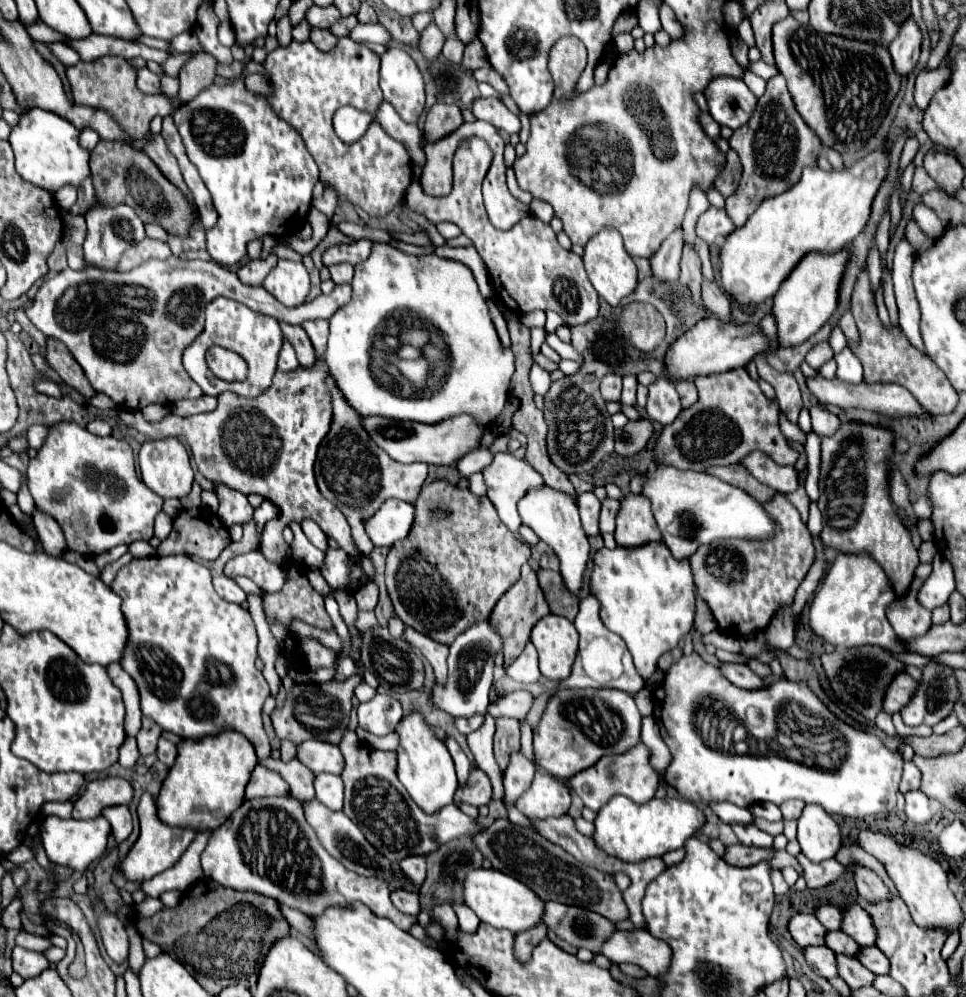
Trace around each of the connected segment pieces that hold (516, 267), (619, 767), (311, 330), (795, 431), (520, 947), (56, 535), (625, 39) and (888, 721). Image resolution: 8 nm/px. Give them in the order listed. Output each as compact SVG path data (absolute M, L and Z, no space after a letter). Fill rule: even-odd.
M482 138L464 140L454 154L454 188L448 196L436 198L422 190L420 180L414 180L406 194L406 204L412 212L424 216L434 226L440 222L454 222L474 242L480 258L484 260L494 292L498 298L518 314L534 310L554 310L568 326L586 324L598 316L598 294L586 278L582 256L564 250L550 224L528 214L516 226L502 232L488 220L482 200L482 180L490 168L492 150Z
M640 742L638 746L628 750L626 754L600 758L598 764L574 774L574 778L570 778L568 782L570 782L572 790L582 798L584 806L594 810L594 812L598 812L616 794L622 794L622 796L630 798L632 802L636 802L636 804L644 804L644 802L654 798L654 792L658 788L658 772L650 766L648 758L650 758L650 752Z
M318 318L318 320L310 320L310 322L302 322L302 328L306 330L306 334L310 336L310 340L314 344L316 358L324 360L326 342L328 342L328 320Z
M780 412L779 416L779 427L788 440L795 441L804 446L806 442L806 434L801 431L796 423L790 422L782 412Z
M538 924L526 932L520 932L514 936L514 956L520 962L528 962L530 960L530 952L534 950L534 946L538 946L542 940L546 938L546 926Z
M34 510L32 522L44 544L44 550L50 556L56 556L56 558L62 556L66 552L66 540L64 540L64 534L62 534L62 528L58 526L58 522L54 518L50 518L48 514L44 514L42 510Z
M620 33L613 39L615 46L615 49L618 54L628 52L628 50L631 50L634 48L634 39L631 35L631 33Z
M880 712L880 714L878 714L878 718L876 718L876 726L878 726L882 732L886 732L888 736L892 736L892 738L894 738L894 736L898 736L898 734L896 734L896 730L894 730L892 718L890 718L890 716L886 716L884 712Z

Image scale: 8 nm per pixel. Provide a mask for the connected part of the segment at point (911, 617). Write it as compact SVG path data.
M914 578L908 596L902 600L896 600L888 608L888 620L900 638L906 638L906 640L918 638L926 634L926 630L930 630L932 626L932 612L922 608L916 602L916 594L923 583L923 580Z

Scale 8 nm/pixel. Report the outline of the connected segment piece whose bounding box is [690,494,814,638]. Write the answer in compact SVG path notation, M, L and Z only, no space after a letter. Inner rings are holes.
M776 494L764 504L764 508L780 524L774 538L766 542L718 540L708 546L700 546L690 556L698 594L716 616L718 628L738 638L764 630L774 612L782 604L792 602L796 588L814 562L814 544L796 506L792 506L782 494Z

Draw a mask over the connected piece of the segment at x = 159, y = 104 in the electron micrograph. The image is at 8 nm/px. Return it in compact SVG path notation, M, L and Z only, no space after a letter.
M106 56L94 62L78 62L74 66L68 66L66 74L72 86L74 102L106 110L120 122L120 126L132 136L132 140L140 140L150 132L150 122L154 116L172 114L172 104L166 96L146 96L136 88L136 70L124 58Z

